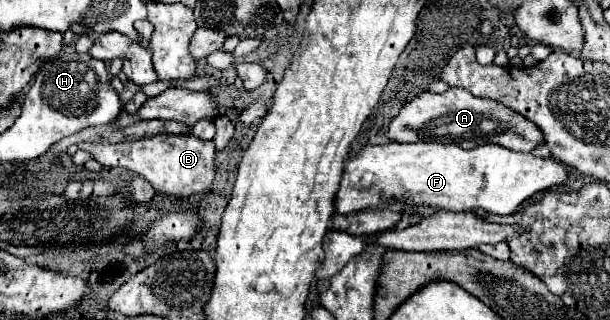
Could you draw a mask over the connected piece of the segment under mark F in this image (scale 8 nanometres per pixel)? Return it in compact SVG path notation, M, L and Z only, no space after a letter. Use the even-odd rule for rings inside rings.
M433 141L433 143L387 143L387 145L365 145L357 155L349 155L349 159L345 161L345 171L343 171L343 179L341 179L341 187L339 187L339 193L337 193L337 201L335 201L335 209L339 211L339 213L353 213L353 211L357 211L357 209L367 209L367 207L379 207L381 205L381 201L383 201L383 207L385 205L391 205L391 199L395 197L397 201L409 201L411 205L429 205L429 207L433 207L433 209L453 209L453 211L471 211L471 209L483 209L483 211L487 211L487 213L495 213L495 215L511 215L511 213L515 213L517 211L517 207L523 203L523 201L527 201L527 199L531 199L535 193L539 193L539 191L547 191L547 189L551 189L551 187L557 187L557 185L565 185L567 181L569 181L569 177L571 177L571 173L573 173L573 169L569 169L567 171L567 165L563 165L561 161L557 161L557 159L553 159L553 157L535 157L535 155L531 155L531 153L515 153L515 151L511 151L511 149L505 149L505 147L501 147L501 145L495 145L495 143L485 143L485 145L481 145L481 147L475 147L475 149L461 149L459 145L453 145L453 143L437 143L437 141Z

